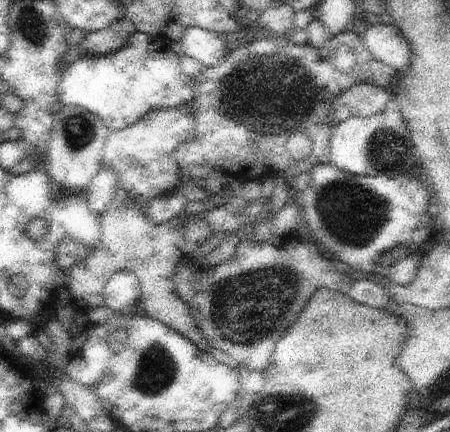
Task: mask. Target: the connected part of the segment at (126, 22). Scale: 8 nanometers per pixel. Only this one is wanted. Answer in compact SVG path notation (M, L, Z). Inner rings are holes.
M124 18L112 23L109 27L90 32L78 44L70 45L67 53L62 57L61 67L64 72L81 56L108 56L121 49L135 33L135 26L130 19Z

